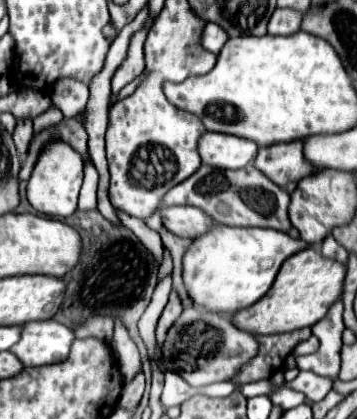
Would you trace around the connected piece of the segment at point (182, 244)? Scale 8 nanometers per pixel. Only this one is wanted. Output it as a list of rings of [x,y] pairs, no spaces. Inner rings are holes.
[[[161,229],[159,233],[161,233],[161,239],[163,239],[163,245],[169,249],[171,257],[173,257],[173,289],[177,289],[177,293],[181,295],[183,305],[189,307],[193,303],[189,301],[189,297],[187,297],[187,293],[183,289],[183,281],[181,281],[181,257],[183,257],[187,245],[191,243],[191,239],[181,239],[181,237],[169,233],[167,229]]]

